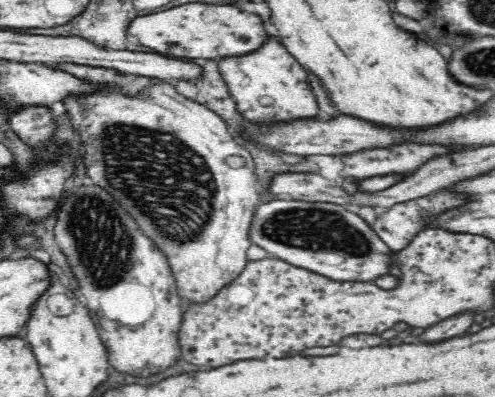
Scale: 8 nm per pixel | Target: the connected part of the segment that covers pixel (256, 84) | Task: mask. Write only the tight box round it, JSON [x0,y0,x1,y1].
[219,38,319,130]

